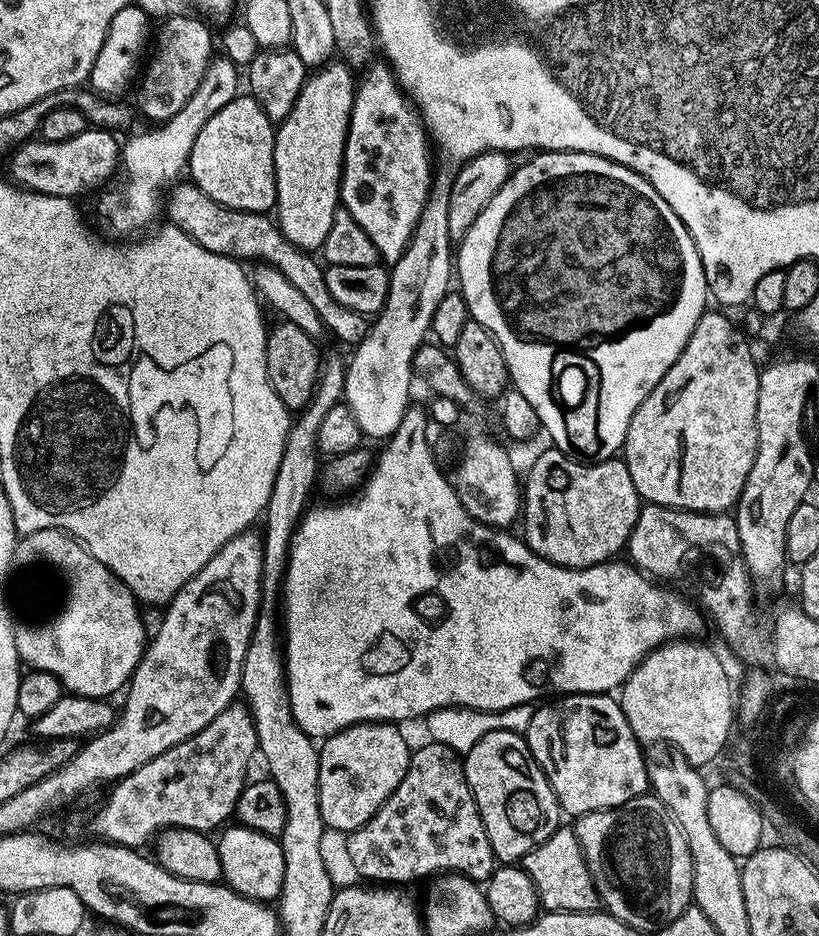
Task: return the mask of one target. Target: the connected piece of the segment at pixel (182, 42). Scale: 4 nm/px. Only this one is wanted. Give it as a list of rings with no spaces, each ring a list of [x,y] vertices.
[[[169,15],[159,25],[161,28],[157,32],[155,29],[156,45],[153,46],[152,53],[148,56],[148,65],[145,66],[144,77],[140,80],[140,89],[136,92],[136,104],[140,107],[141,114],[146,119],[152,120],[148,122],[163,122],[174,118],[174,114],[178,114],[178,110],[182,110],[186,106],[186,102],[190,102],[190,94],[194,94],[194,90],[198,90],[198,82],[202,82],[206,66],[214,55],[211,30],[203,24],[205,21],[199,15],[191,15]]]

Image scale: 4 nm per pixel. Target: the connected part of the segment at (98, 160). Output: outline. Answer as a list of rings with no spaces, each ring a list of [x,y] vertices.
[[[90,126],[78,138],[66,138],[66,142],[50,142],[33,138],[20,145],[7,161],[11,183],[51,196],[77,198],[83,192],[95,193],[103,189],[112,175],[117,175],[122,164],[122,148],[111,131]]]

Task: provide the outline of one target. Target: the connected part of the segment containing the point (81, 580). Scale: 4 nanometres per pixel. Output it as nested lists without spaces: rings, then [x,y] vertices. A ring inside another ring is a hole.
[[[56,528],[21,537],[13,561],[17,574],[20,574],[18,594],[22,606],[13,628],[15,648],[21,661],[33,671],[55,676],[71,695],[105,699],[116,690],[121,691],[128,684],[148,643],[148,631],[140,616],[142,610],[131,590],[90,555],[80,541]]]

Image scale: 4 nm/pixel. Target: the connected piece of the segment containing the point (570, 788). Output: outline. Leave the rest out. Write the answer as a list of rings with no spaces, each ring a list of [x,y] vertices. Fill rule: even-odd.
[[[594,692],[564,694],[552,698],[549,704],[543,704],[533,711],[526,739],[561,809],[567,815],[569,812],[572,818],[579,818],[587,812],[605,812],[607,808],[622,806],[630,798],[645,795],[649,791],[648,768],[644,764],[645,749],[630,730],[630,722],[626,722],[626,714],[615,695]]]

